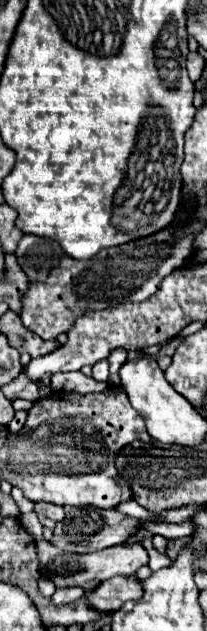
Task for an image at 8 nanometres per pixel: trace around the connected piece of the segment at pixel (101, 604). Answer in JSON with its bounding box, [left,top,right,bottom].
[86,576,142,612]

